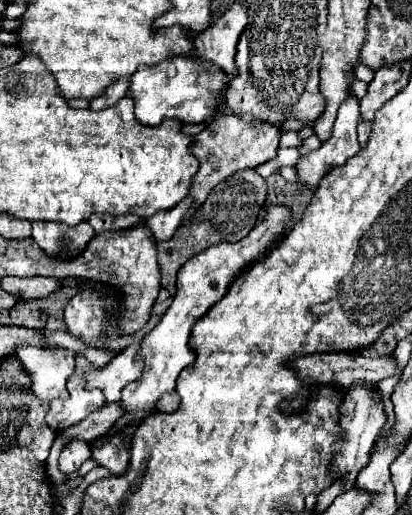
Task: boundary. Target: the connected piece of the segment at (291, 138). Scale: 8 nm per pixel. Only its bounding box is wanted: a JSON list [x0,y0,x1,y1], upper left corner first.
[279,131,303,148]

